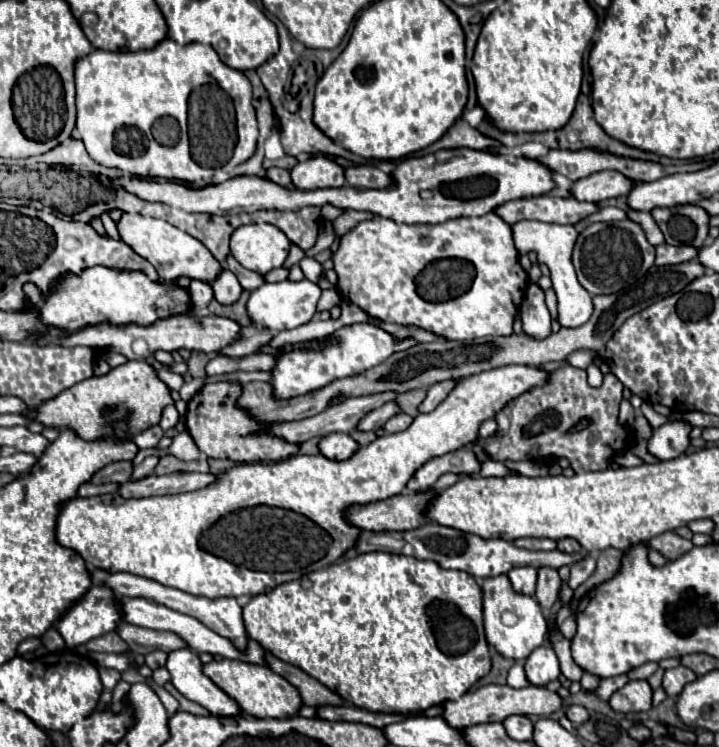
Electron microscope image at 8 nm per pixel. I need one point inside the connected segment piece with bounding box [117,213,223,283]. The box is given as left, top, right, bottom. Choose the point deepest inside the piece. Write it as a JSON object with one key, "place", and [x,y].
{"place":[174,254]}

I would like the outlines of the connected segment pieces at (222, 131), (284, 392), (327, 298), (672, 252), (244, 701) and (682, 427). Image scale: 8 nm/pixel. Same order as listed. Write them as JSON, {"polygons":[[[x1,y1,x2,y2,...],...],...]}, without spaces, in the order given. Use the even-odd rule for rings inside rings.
{"polygons":[[[165,39,161,41,155,49,149,49,149,51,101,51,101,49,93,49,87,57,79,59,75,63,75,83,77,83,77,116,76,124,72,131,72,137,79,139,85,143,85,149,89,153,89,157,93,161,97,161,99,165,105,165,105,167,113,167,113,169,119,169,123,171,125,175,133,175,133,177,139,177,139,179,179,179,183,183,189,183,191,187,195,189,201,189,209,183,219,183,219,181,225,181,227,179,227,173,237,167,239,163,247,161,255,149,257,149,257,139,259,139,259,129,256,119,256,110,251,105,251,83,249,79,227,67,215,53,215,49,211,45,203,45,203,43,189,43,189,45,179,45,171,39],[167,119,167,133,163,131,163,137,171,137,171,143,163,145,157,141,155,137,155,123,157,121,163,121]],[[355,323,337,329,335,333,319,339,319,349,293,349,293,351,281,351,271,345,265,345,263,351,271,353,275,357,275,367,271,371,271,391,275,399,293,399,299,395,307,395,313,391,319,391,321,387,329,385,335,379,343,377,353,377,359,375,377,363,385,361,389,355,395,351,405,351,413,347,417,341,415,339,405,339,405,341,395,341,389,333,383,329,369,325,369,323]],[[327,289,327,291,323,291,323,295,321,295,321,299,319,299,319,303,317,303,317,313,321,313,321,311,329,311,333,305,337,305,341,301,341,297,339,297,339,293,335,291,335,289]],[[659,245,657,247,657,255,655,255,655,265,663,267,663,265,679,265,685,261,691,261,697,257,697,249,689,247,689,245]],[[215,659,211,663,203,665,203,673,219,687,223,689,227,695,231,695,241,709,245,709,245,713,255,715,255,717,277,717,277,719,285,719,285,717,293,717,297,715,299,707,301,707,301,697,297,695,297,689,281,679,281,675,269,671,269,667,265,665,253,665,253,663,245,663,245,661,233,661,233,659]],[[669,419,661,425,647,443,647,449,657,459,675,459,685,453,689,447,689,433,693,427,689,423,681,423,681,419]]]}

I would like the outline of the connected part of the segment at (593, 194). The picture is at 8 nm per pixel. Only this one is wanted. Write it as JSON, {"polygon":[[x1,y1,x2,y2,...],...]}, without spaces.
{"polygon":[[599,171,593,173,585,179,575,181,569,187,571,197,575,197,577,201,603,201,603,199,611,199,611,197,619,197,619,195,627,195,633,187,633,181,627,179,625,175,617,173,617,171]]}

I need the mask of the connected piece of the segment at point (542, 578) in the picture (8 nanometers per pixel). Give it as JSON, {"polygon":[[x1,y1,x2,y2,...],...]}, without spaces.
{"polygon":[[543,567,539,569,539,579,537,579,537,601,543,609,551,609,553,603,557,601,557,595,561,591,561,579,555,569]]}

